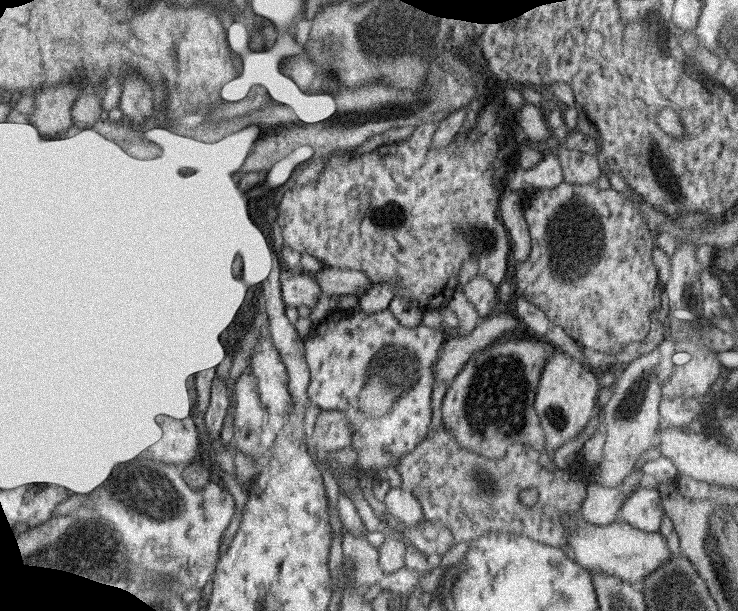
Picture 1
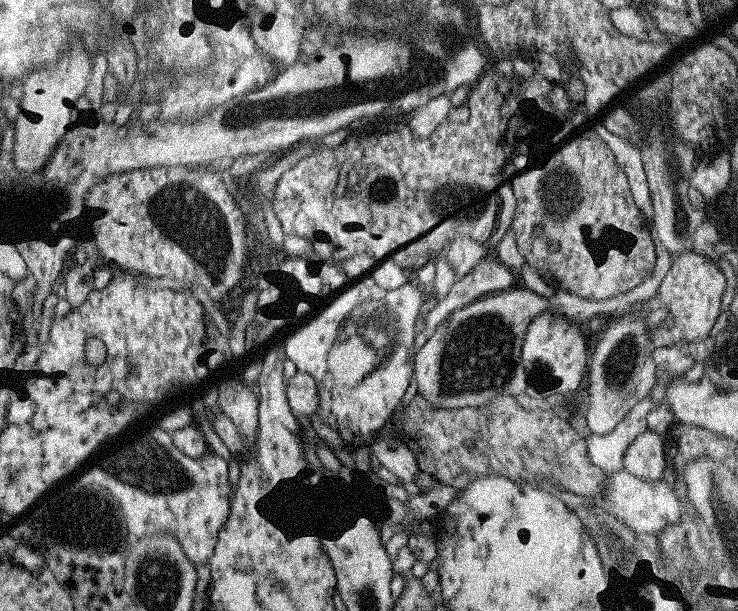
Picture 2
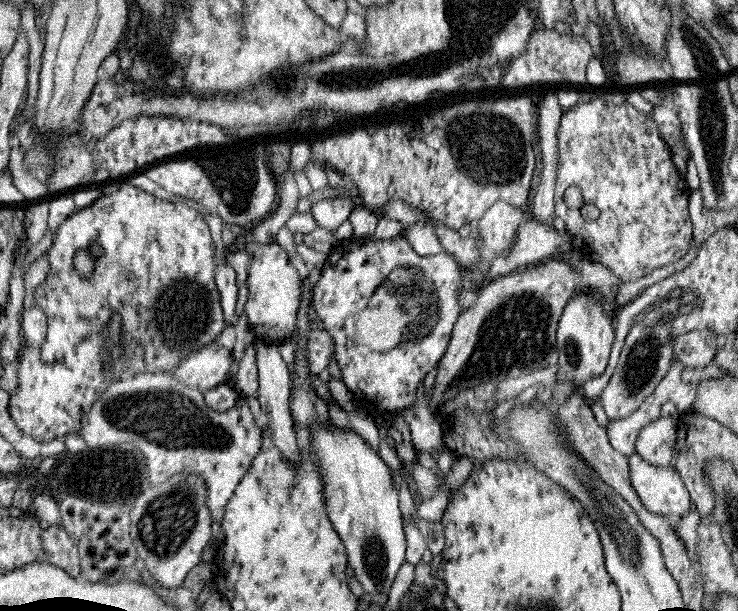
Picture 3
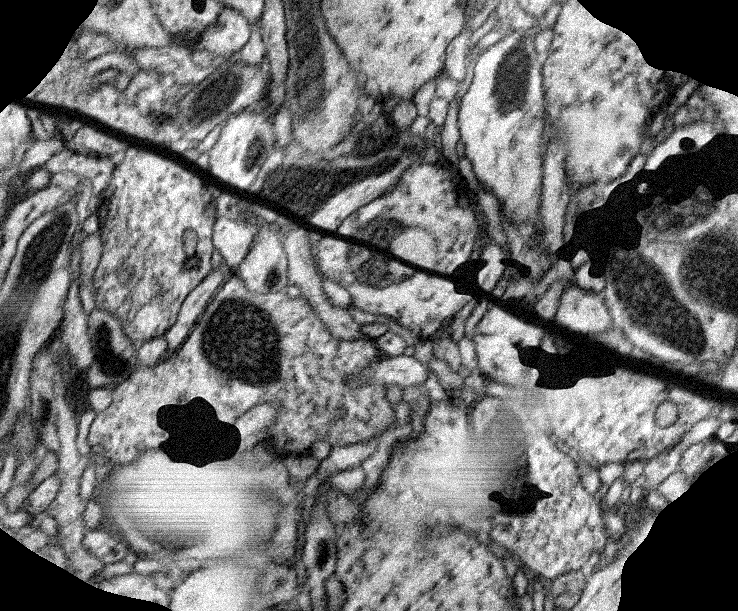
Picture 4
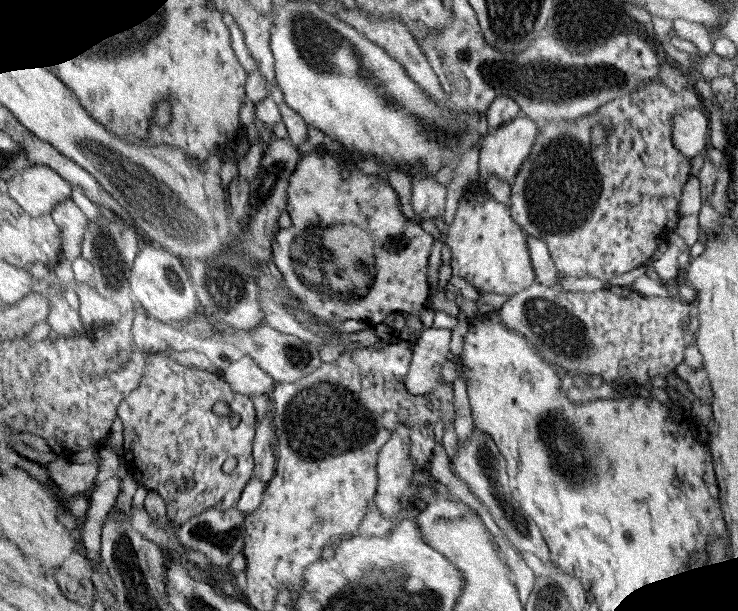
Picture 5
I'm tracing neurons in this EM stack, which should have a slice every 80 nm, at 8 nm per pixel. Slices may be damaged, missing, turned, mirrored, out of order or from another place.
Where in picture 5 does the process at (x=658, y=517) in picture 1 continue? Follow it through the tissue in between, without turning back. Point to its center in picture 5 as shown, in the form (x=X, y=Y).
(x=70, y=221)

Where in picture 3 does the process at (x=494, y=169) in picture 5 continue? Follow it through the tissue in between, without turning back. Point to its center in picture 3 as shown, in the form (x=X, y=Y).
(x=212, y=367)

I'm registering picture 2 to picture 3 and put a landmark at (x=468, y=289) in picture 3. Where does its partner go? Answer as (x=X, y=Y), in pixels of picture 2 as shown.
(x=427, y=321)

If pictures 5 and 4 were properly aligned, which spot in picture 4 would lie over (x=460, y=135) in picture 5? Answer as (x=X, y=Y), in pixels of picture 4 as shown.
(x=551, y=260)

